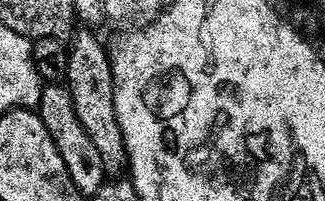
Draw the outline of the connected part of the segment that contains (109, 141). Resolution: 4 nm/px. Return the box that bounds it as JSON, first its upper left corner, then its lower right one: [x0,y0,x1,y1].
[65,26,127,176]

